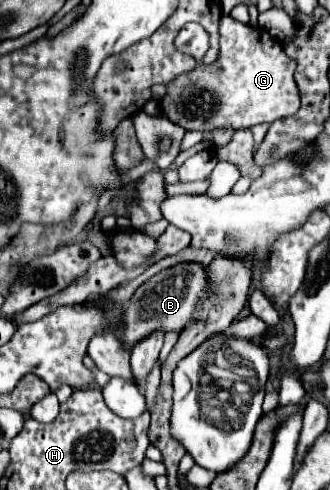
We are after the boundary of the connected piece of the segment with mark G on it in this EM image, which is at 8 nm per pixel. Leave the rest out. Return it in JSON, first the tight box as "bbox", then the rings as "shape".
{"bbox":[159,16,299,132],"shape":[[[231,16],[221,18],[219,32],[223,34],[221,56],[211,66],[197,66],[193,72],[177,76],[167,86],[167,96],[161,98],[159,106],[161,112],[175,124],[183,126],[185,130],[203,130],[211,132],[213,128],[249,128],[263,122],[275,122],[279,118],[293,116],[299,110],[299,90],[293,80],[295,60],[287,58],[283,44],[273,40],[265,28],[251,28],[249,24],[241,24]]]}

